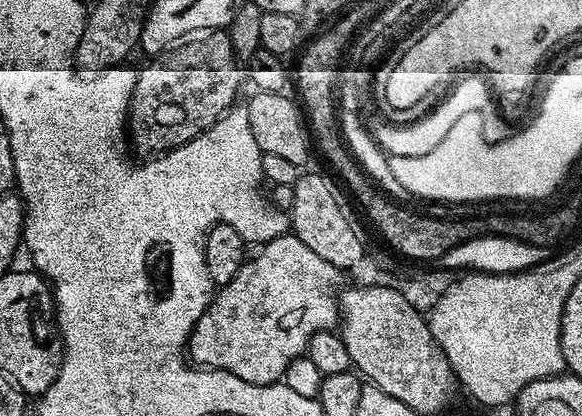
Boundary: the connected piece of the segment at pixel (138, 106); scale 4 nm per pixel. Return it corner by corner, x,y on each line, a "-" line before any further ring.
227,29
196,30
183,39
182,44
155,55
149,62
152,63
144,71
141,69
137,73
132,102
128,105
126,134
130,139
131,149
137,155
159,156
178,146
185,146
187,142
210,129
219,118
237,105
240,78
242,82
242,62
232,46
232,36

